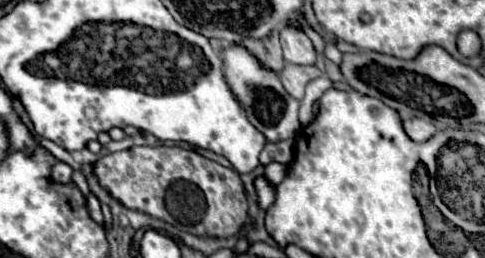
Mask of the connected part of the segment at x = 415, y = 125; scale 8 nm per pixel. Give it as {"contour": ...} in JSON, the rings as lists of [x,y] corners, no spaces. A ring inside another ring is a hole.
{"contour":[[[422,110],[421,117],[415,117],[414,115],[403,123],[403,127],[405,127],[407,135],[409,135],[413,141],[419,141],[419,143],[431,139],[431,137],[435,135],[435,131],[437,131],[437,127],[435,127],[430,120],[427,120],[427,113]]]}

